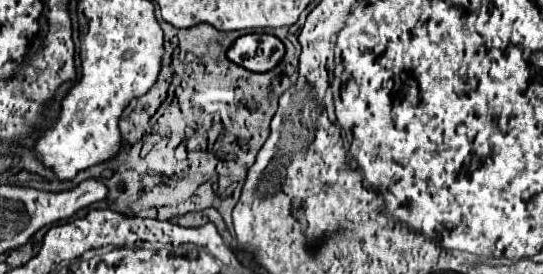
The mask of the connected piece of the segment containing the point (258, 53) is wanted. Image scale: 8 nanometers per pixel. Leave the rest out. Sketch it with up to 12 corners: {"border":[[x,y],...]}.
{"border":[[270,33],[234,41],[228,57],[250,69],[270,71],[286,53]]}

